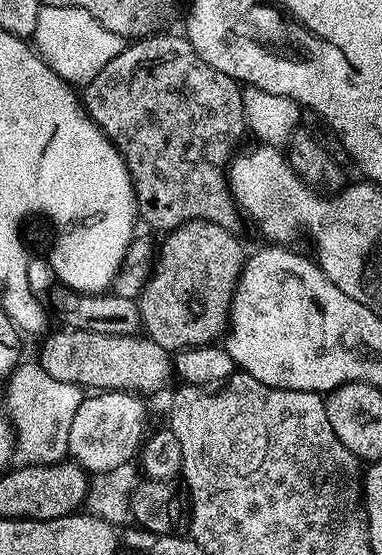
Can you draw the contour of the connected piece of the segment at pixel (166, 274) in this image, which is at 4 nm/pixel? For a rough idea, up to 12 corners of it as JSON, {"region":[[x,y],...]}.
{"region":[[197,219],[156,247],[142,331],[177,353],[223,338],[248,251]]}

